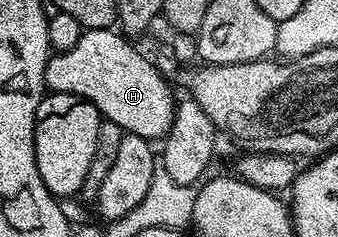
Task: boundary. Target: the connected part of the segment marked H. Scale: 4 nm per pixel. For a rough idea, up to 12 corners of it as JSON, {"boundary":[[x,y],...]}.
{"boundary":[[112,27],[49,56],[48,93],[92,101],[125,133],[163,139],[165,74]]}

